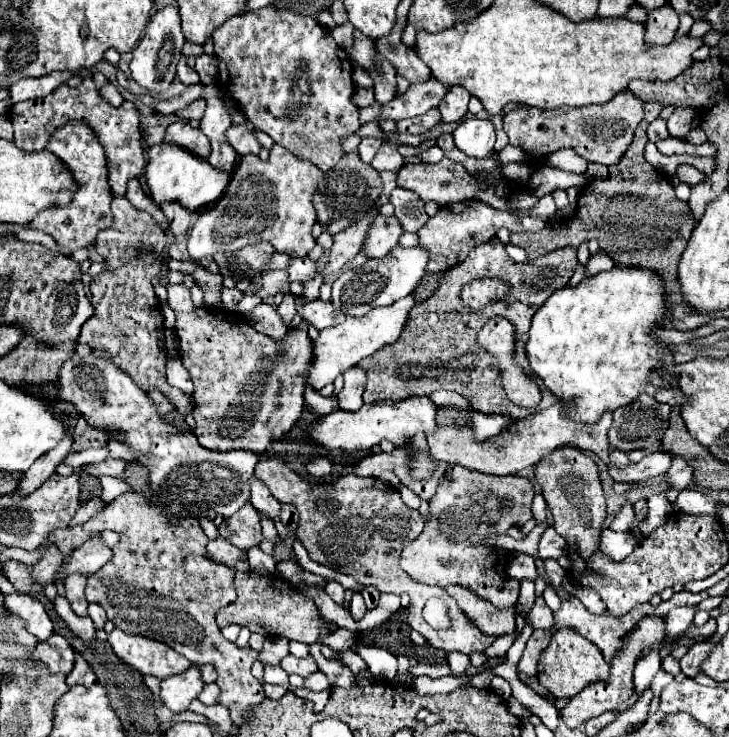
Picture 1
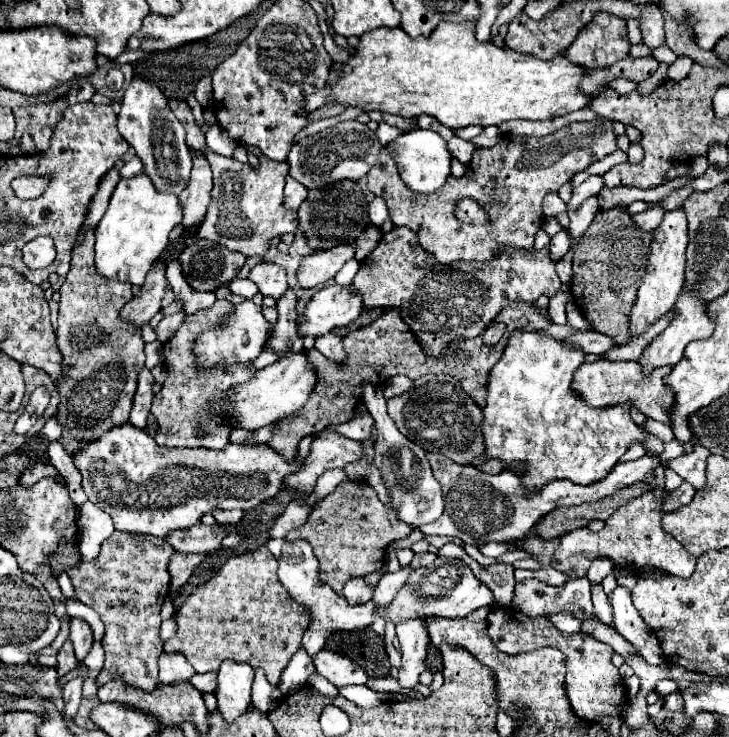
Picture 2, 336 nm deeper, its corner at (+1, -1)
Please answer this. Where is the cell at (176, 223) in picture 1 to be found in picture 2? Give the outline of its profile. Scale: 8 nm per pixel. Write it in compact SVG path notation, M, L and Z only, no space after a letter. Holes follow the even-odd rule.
M155 262L141 286L137 300L125 304L125 308L121 310L121 318L129 320L135 326L145 326L161 310L161 298L167 292L165 284L165 266L161 262Z

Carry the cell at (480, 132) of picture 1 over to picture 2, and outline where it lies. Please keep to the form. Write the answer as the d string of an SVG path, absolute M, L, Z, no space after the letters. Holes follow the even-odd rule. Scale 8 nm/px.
M411 130L411 132L403 132L399 134L395 140L391 140L387 144L387 148L393 154L393 160L397 164L397 172L401 176L401 180L405 182L405 186L415 192L415 194L433 194L435 190L439 190L447 176L449 176L449 168L451 168L451 154L445 146L447 142L433 130Z

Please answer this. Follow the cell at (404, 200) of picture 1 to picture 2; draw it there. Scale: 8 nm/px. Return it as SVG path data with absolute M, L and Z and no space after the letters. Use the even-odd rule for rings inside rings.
M375 198L375 200L367 206L367 214L369 214L371 224L375 224L377 228L379 228L385 220L389 220L389 212L387 212L385 200L381 200L381 198Z

